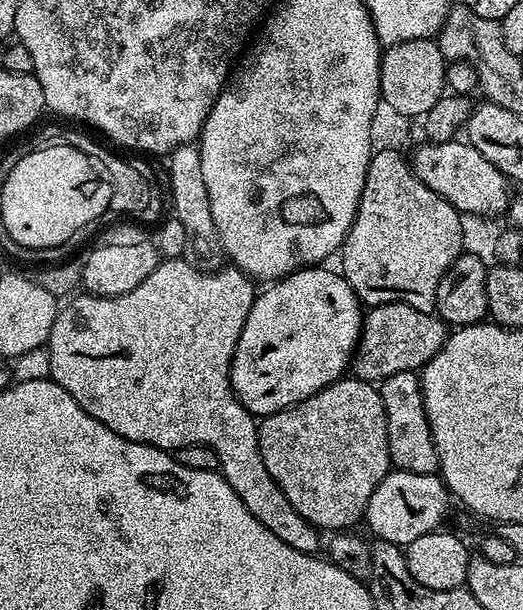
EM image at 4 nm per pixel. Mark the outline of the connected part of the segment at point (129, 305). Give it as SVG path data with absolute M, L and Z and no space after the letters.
M184 258L162 259L157 268L151 270L151 274L147 274L147 278L143 278L143 282L139 282L139 286L135 286L135 290L118 296L77 294L66 303L70 303L66 308L64 305L58 311L55 322L51 326L51 334L47 345L51 354L51 378L59 386L63 386L63 390L67 390L67 394L71 394L71 398L75 398L75 402L79 402L79 406L83 406L83 410L87 410L87 414L91 414L91 418L103 422L103 426L115 430L115 434L119 434L123 438L166 450L176 450L192 444L202 444L211 450L215 450L215 454L221 463L219 471L231 486L231 490L235 490L235 494L239 494L239 498L243 498L243 506L247 506L247 510L251 510L251 514L255 514L255 518L259 518L259 522L263 522L263 526L267 526L267 530L271 530L271 534L275 534L275 538L283 538L283 542L287 542L287 546L291 546L303 554L316 556L323 548L322 533L314 524L308 524L300 516L295 510L295 506L291 506L291 502L287 502L283 490L279 490L275 478L271 478L271 474L267 474L267 466L263 466L261 447L257 437L258 421L241 405L239 398L233 392L233 383L229 380L235 346L239 342L239 334L243 334L247 314L251 314L254 295L254 281L248 274L241 272L238 268L226 266L217 272L204 272L195 266L191 266Z

